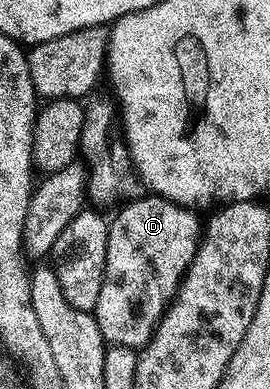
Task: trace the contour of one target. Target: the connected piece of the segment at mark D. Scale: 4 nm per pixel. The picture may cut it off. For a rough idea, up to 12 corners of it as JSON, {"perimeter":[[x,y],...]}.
{"perimeter":[[153,193],[109,220],[92,314],[107,344],[154,336],[200,219]]}

